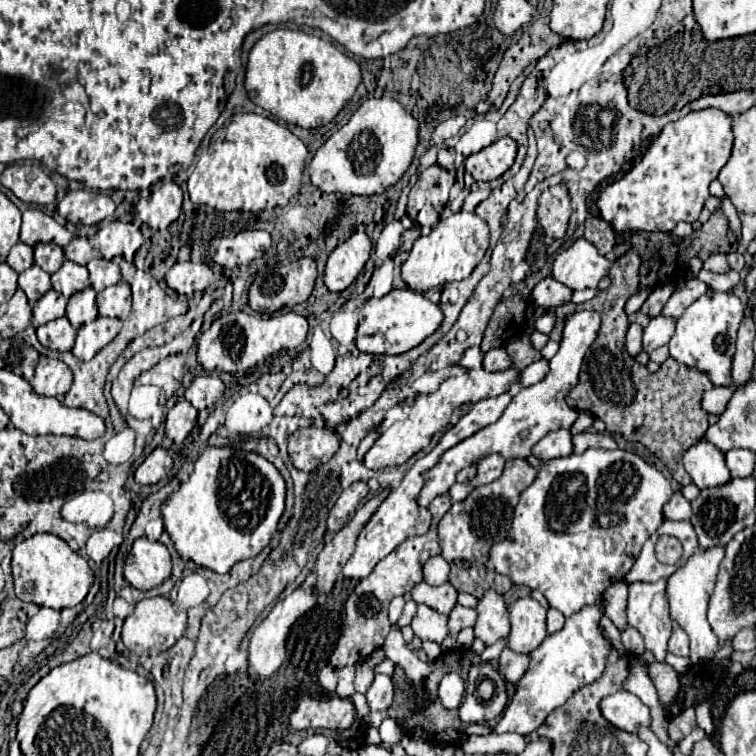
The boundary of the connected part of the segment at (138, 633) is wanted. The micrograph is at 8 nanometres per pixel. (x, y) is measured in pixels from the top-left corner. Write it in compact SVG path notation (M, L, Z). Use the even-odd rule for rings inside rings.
M151 597L143 599L135 605L131 615L123 623L121 639L125 647L135 655L157 655L173 647L187 629L187 613L181 611L175 603L165 597Z

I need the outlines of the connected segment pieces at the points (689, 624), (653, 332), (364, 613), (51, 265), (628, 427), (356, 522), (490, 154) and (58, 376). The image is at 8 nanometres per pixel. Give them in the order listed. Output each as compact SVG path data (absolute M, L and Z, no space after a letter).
M723 547L697 549L697 553L693 557L689 557L689 561L667 579L667 599L671 605L671 619L677 621L679 627L689 635L693 665L707 663L719 651L717 635L713 633L713 629L707 621L707 603L715 589L715 577L719 573L719 563L721 563L723 555L725 555Z
M657 315L651 319L651 323L645 327L643 331L643 351L651 353L653 349L667 345L669 337L673 335L675 329L675 321L663 315Z
M447 493L435 497L429 505L429 511L433 515L433 523L431 523L429 531L421 537L405 539L397 549L393 549L387 557L383 557L365 579L359 581L359 585L355 587L355 591L349 595L349 599L345 603L347 627L345 627L345 633L337 641L335 651L331 653L329 663L333 667L355 665L355 663L367 659L373 651L377 651L383 645L383 641L389 633L389 627L391 627L389 619L387 619L387 607L389 607L393 597L409 593L423 579L423 573L421 573L423 563L429 557L435 557L435 555L441 553L439 539L437 539L437 523L449 511L449 507L451 507L451 499L449 499Z
M41 243L35 247L35 263L47 271L49 275L55 273L65 261L65 255L63 255L63 249L59 245L53 245L53 243Z
M633 251L615 259L609 269L611 285L585 303L585 309L593 309L601 315L601 329L587 351L583 373L575 389L567 395L567 403L577 411L591 411L605 421L609 433L619 433L629 441L643 443L665 463L679 485L691 485L693 481L681 465L681 457L689 447L701 441L709 427L707 413L701 409L701 397L713 387L713 383L699 369L689 369L687 365L673 361L673 357L669 357L657 373L649 373L645 365L639 365L629 353L625 353L623 339L629 321L623 307L639 289L639 265L641 259Z
M389 487L383 489L381 493L377 493L375 497L371 497L365 505L361 505L361 509L357 509L355 517L331 539L331 543L327 543L323 547L323 551L319 553L319 559L315 563L315 573L319 575L315 587L319 593L329 593L333 589L337 575L341 573L347 559L353 555L355 541L357 541L361 529L367 525L367 521L371 519L371 515L377 511L377 507L381 505L381 501L387 495L389 495Z
M501 137L479 153L467 157L465 167L477 181L493 181L499 179L513 165L515 155L517 143L511 137Z
M41 357L35 369L35 377L31 379L31 387L39 395L49 395L49 397L63 397L73 383L73 373L71 369L59 361L59 359L49 359Z

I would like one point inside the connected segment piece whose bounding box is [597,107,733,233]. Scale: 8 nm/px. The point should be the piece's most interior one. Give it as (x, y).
(670, 184)

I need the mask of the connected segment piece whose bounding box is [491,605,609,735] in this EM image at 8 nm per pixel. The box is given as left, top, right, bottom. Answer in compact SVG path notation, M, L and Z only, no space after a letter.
M591 605L571 615L565 621L565 627L553 635L549 635L529 657L529 669L517 683L517 691L509 705L505 707L501 719L491 727L495 733L513 731L519 735L527 735L535 731L545 717L561 707L577 689L589 685L599 679L605 669L605 661L609 655L609 641L599 631L599 619L603 615L601 605Z

